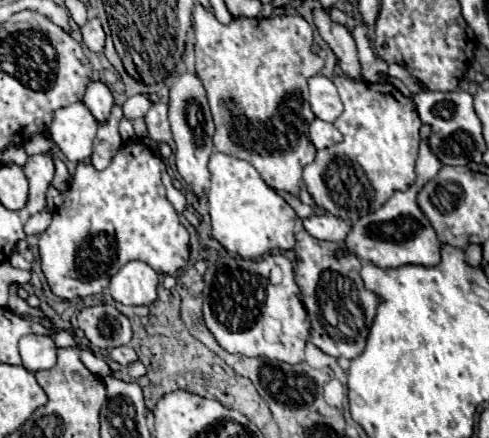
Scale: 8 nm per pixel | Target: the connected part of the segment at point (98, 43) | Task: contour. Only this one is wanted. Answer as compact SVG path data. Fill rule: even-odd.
M99 18L89 20L89 22L81 28L81 34L83 34L83 44L85 44L91 52L103 52L105 32L103 32L103 28L101 28Z

